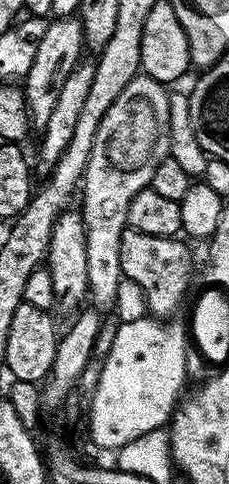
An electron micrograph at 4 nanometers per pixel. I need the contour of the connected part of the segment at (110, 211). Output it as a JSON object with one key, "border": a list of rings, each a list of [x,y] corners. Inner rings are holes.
{"border":[[[138,74],[109,105],[109,113],[101,117],[93,153],[83,175],[81,214],[87,230],[85,257],[89,260],[89,299],[100,309],[111,307],[119,295],[119,283],[124,282],[121,269],[121,237],[127,230],[129,205],[141,189],[150,187],[157,165],[171,153],[171,122],[169,105],[171,95],[164,84],[148,75]]]}

